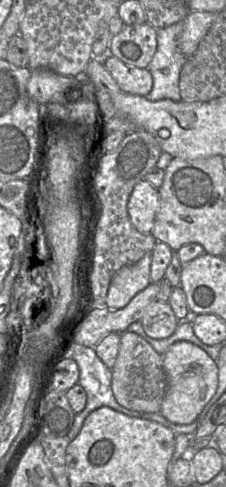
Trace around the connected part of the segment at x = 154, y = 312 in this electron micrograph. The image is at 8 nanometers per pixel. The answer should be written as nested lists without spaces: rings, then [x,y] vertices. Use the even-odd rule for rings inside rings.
[[[155,300],[148,305],[140,322],[149,337],[165,339],[175,332],[180,321],[169,303]]]

